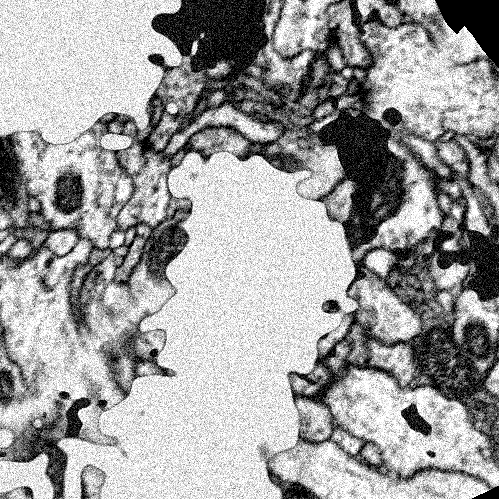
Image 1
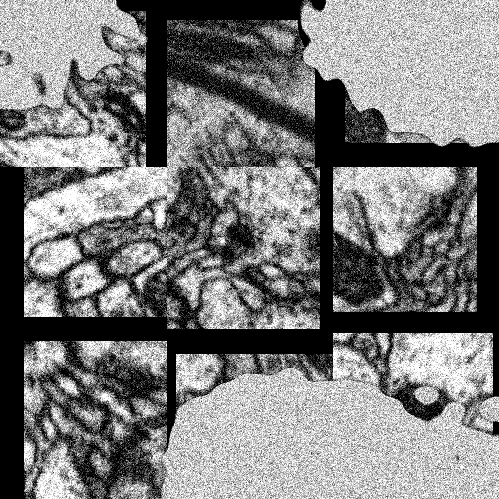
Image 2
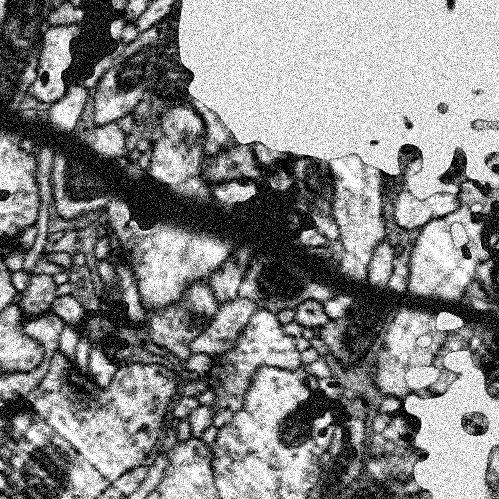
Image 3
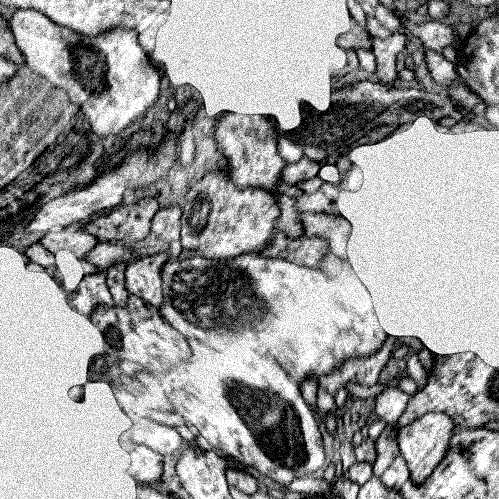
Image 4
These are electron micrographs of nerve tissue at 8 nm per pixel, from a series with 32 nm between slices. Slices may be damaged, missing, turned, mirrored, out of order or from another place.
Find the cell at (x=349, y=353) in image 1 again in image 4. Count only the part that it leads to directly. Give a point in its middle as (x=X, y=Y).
(x=115, y=281)

